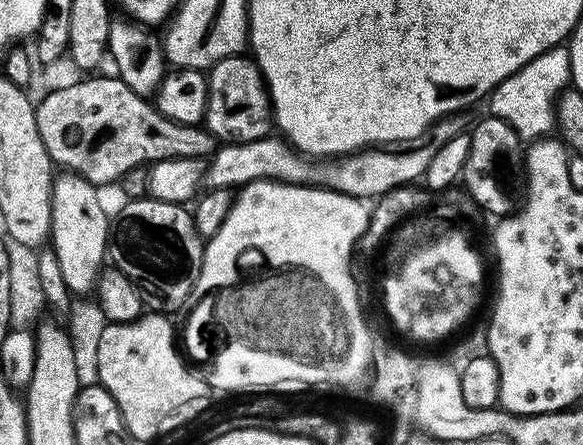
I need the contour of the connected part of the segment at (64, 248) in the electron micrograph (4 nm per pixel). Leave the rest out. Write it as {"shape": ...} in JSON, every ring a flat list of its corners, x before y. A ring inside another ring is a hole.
{"shape":[[67,172,54,181,51,247,56,252,67,289,74,295,96,287,107,258,111,218,99,194,96,187,75,174]]}

